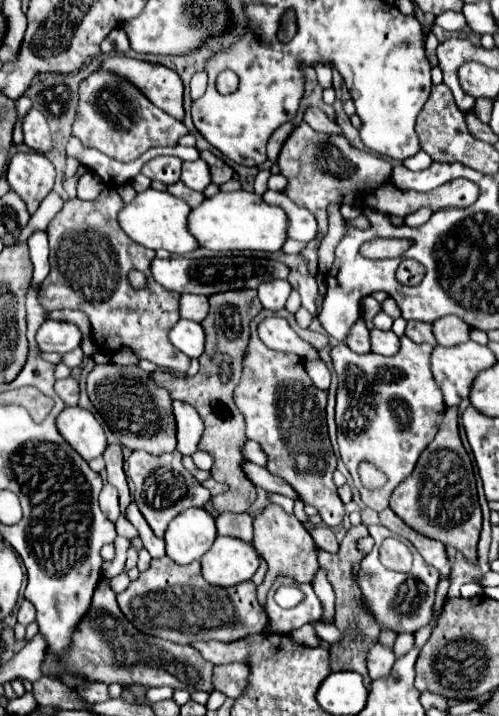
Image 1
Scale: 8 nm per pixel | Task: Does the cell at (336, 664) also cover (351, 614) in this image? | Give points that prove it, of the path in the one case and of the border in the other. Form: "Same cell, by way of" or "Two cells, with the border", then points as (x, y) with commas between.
Same cell, by way of (339, 661)

